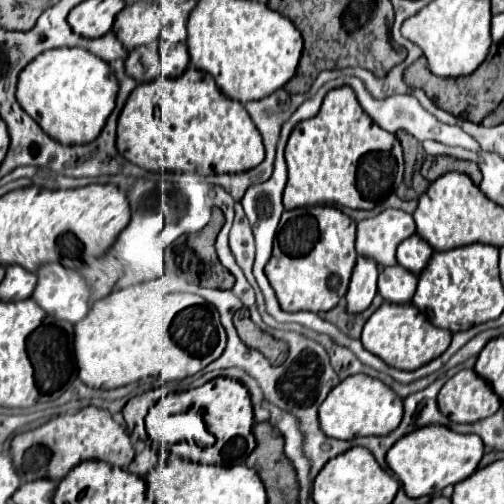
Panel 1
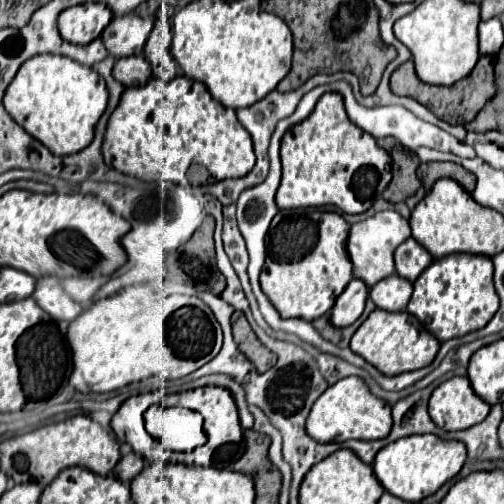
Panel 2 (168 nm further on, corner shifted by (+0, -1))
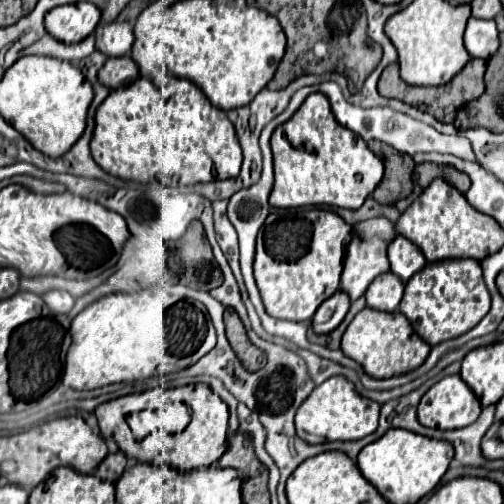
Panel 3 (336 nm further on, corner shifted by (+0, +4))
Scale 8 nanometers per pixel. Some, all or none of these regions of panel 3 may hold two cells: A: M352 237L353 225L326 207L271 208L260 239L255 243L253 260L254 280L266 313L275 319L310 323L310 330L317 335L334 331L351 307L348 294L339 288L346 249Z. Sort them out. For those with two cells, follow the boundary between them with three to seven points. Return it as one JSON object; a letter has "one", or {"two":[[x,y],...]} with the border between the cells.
{"A":{"two":[[338,290],[315,309],[310,322]]}}

